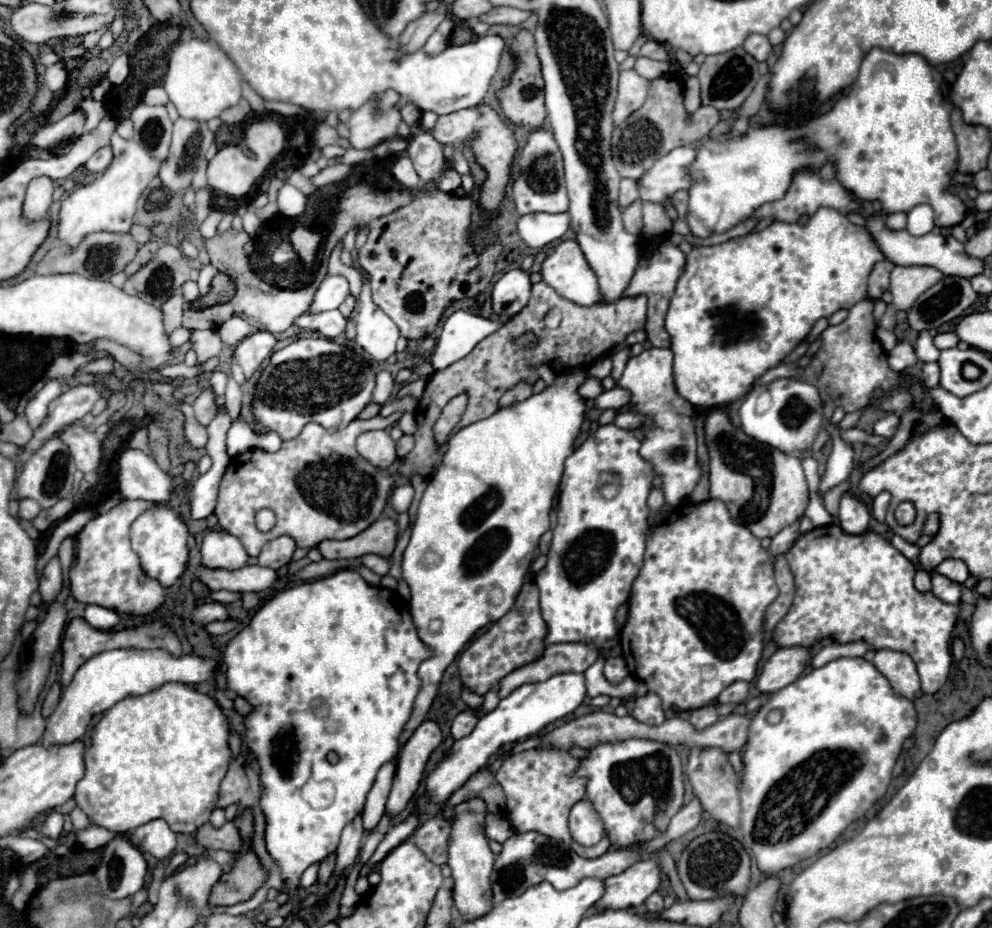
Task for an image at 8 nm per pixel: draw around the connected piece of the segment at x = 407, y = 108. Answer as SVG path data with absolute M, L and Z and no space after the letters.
M410 103L404 105L400 113L402 113L402 121L404 121L408 127L414 127L414 125L420 123L420 115L422 115L422 113L420 113L414 105L410 105Z

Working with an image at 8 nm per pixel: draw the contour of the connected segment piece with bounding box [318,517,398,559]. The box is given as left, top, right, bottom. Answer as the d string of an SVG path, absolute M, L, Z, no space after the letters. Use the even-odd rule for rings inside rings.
M388 517L374 521L364 533L344 541L322 541L318 551L324 559L356 559L368 553L390 559L396 545L396 523Z

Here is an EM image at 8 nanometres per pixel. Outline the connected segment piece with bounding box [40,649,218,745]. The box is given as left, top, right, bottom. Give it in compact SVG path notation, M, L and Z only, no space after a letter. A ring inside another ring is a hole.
M112 649L112 651L98 653L76 671L72 683L64 689L56 711L48 719L48 727L40 743L60 745L60 743L72 743L76 739L82 739L94 715L110 709L114 703L118 703L128 695L144 695L150 693L152 689L160 689L170 681L198 685L214 679L216 673L218 673L218 661L200 655L172 657L164 649Z

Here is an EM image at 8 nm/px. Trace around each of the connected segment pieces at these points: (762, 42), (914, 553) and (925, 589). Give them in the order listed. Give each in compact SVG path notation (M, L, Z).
M750 35L744 43L744 49L756 57L756 61L766 61L770 57L770 53L774 51L774 47L770 45L770 41L764 35Z
M894 535L894 539L892 539L892 545L920 571L920 561L918 561L918 555L920 555L920 547L918 545L912 545L912 543L908 543L908 541L904 541L902 537L898 537L898 535Z
M920 571L920 573L916 573L916 577L914 577L914 585L916 585L916 589L918 589L920 593L930 593L930 591L932 591L932 577L930 577L928 573Z

